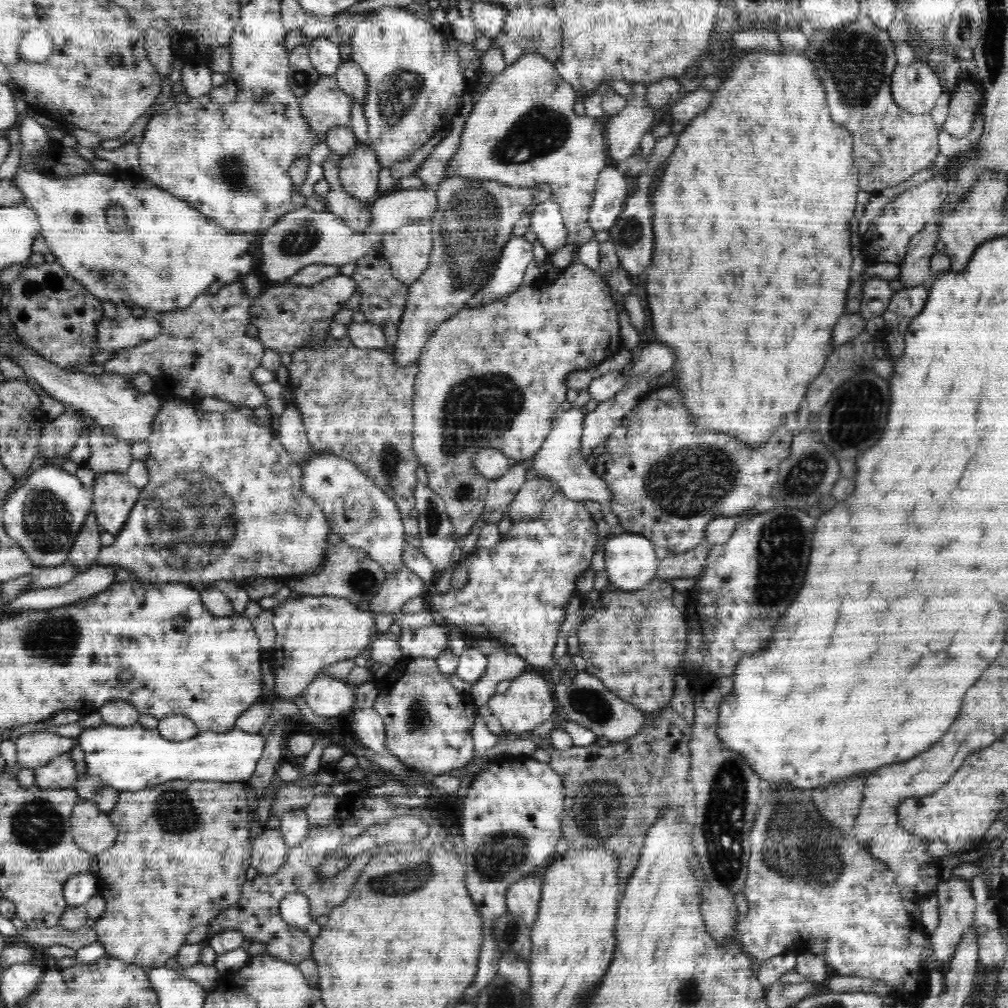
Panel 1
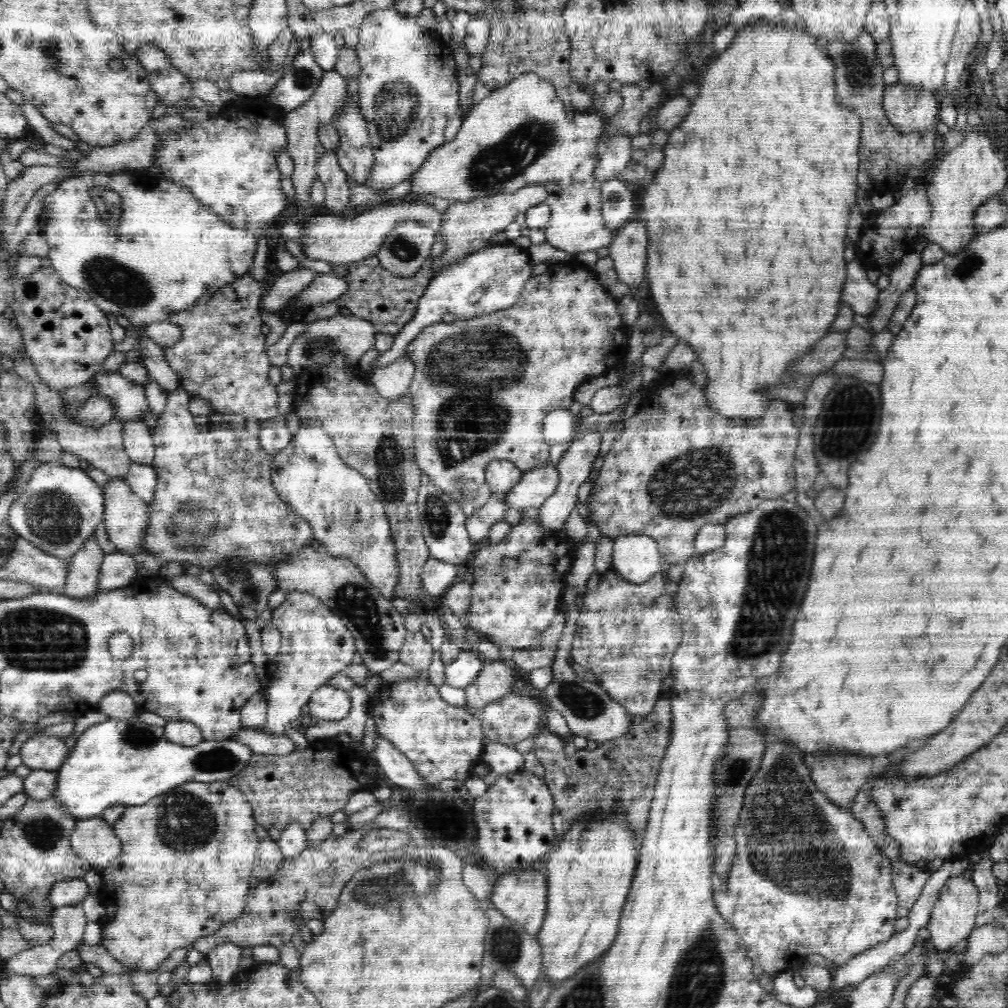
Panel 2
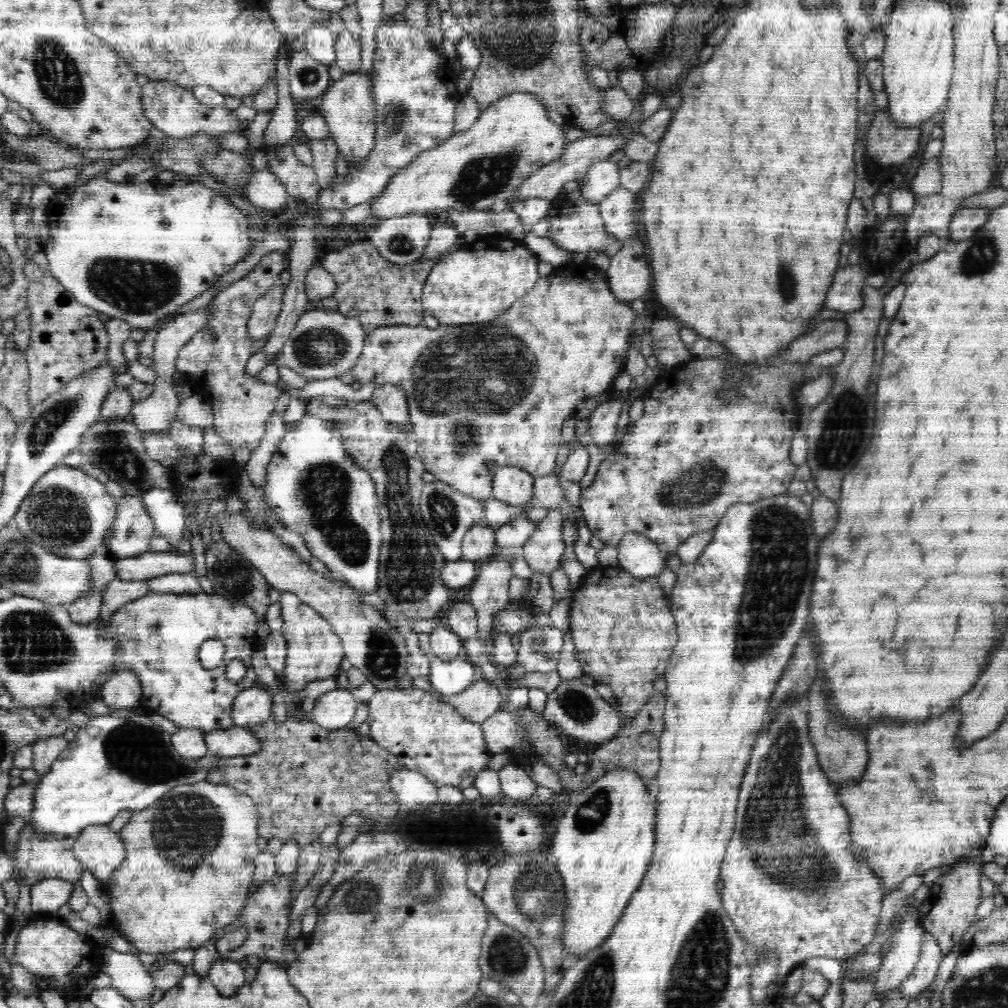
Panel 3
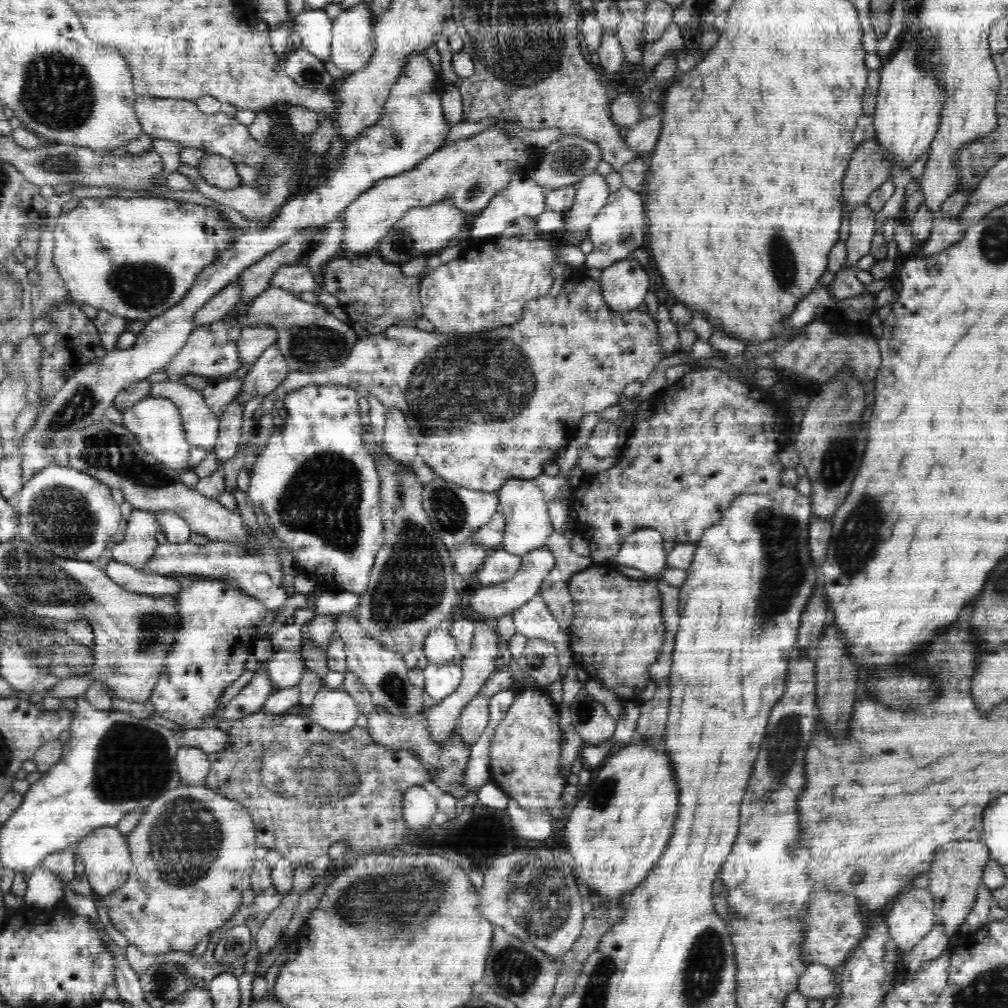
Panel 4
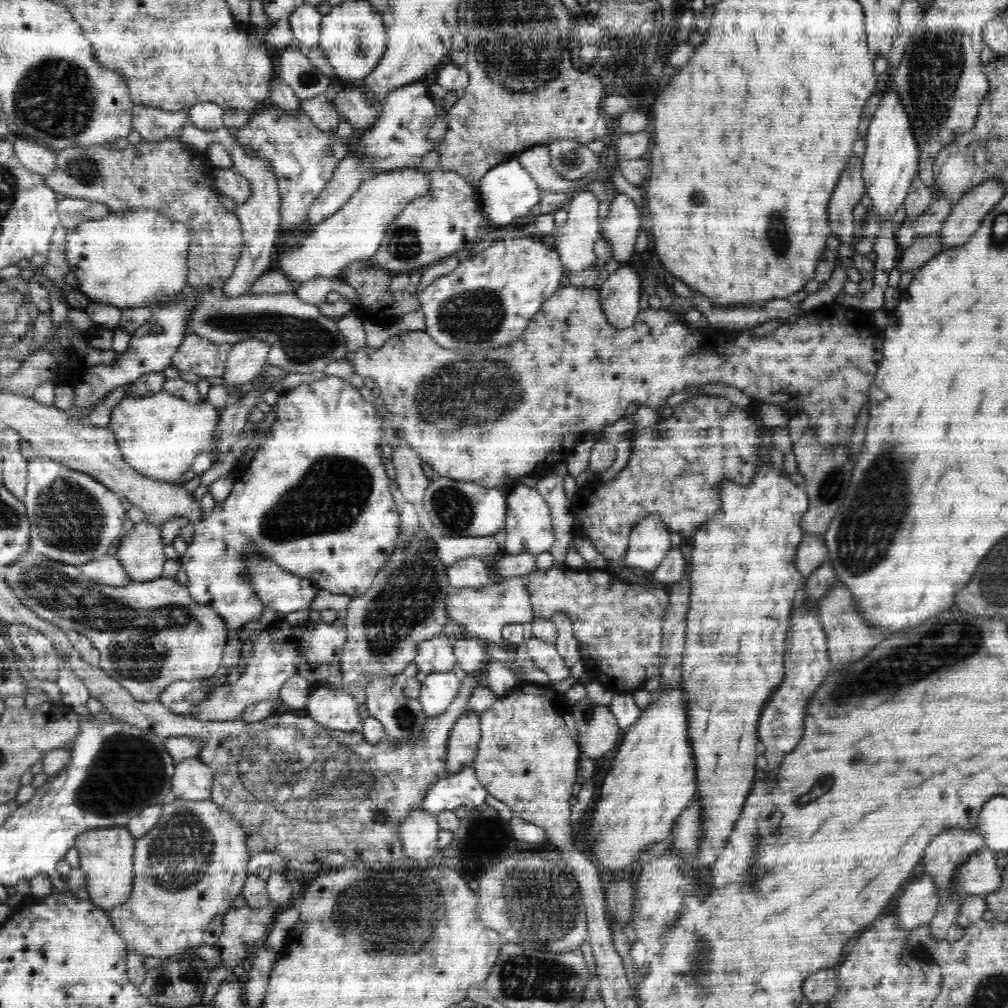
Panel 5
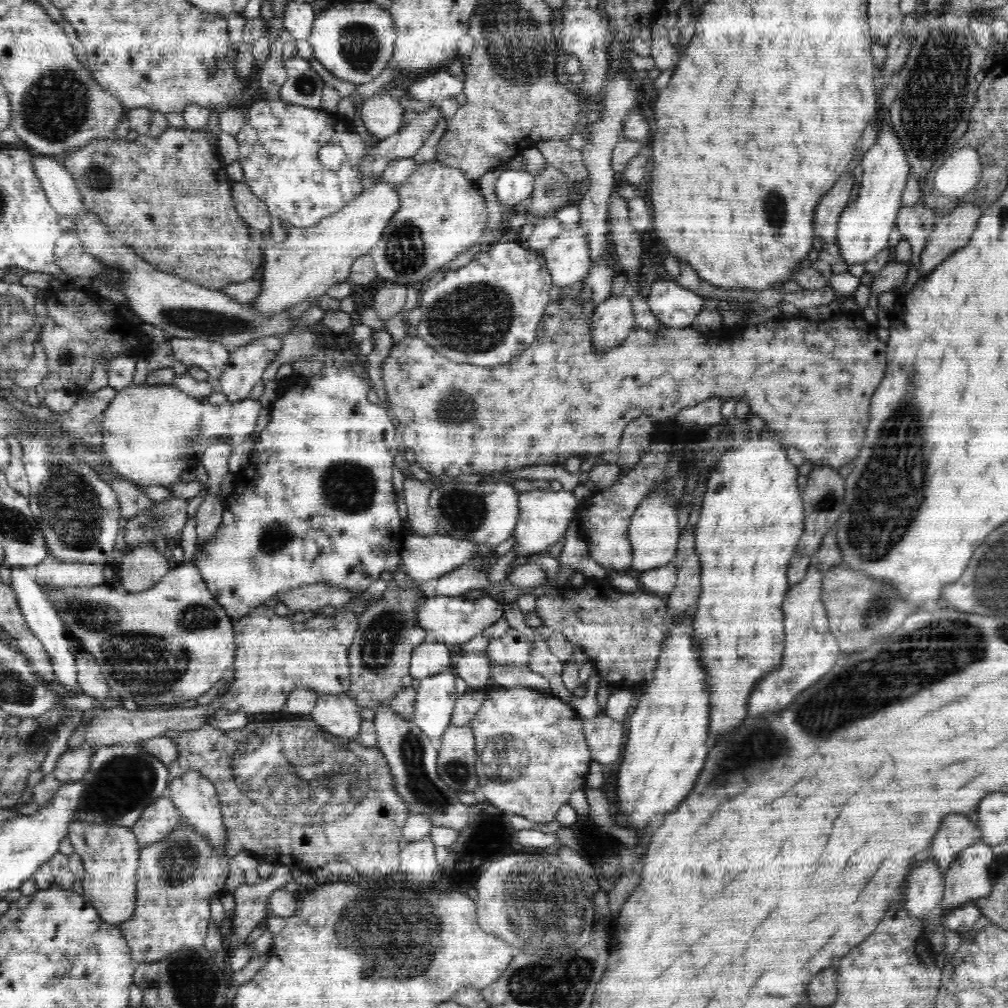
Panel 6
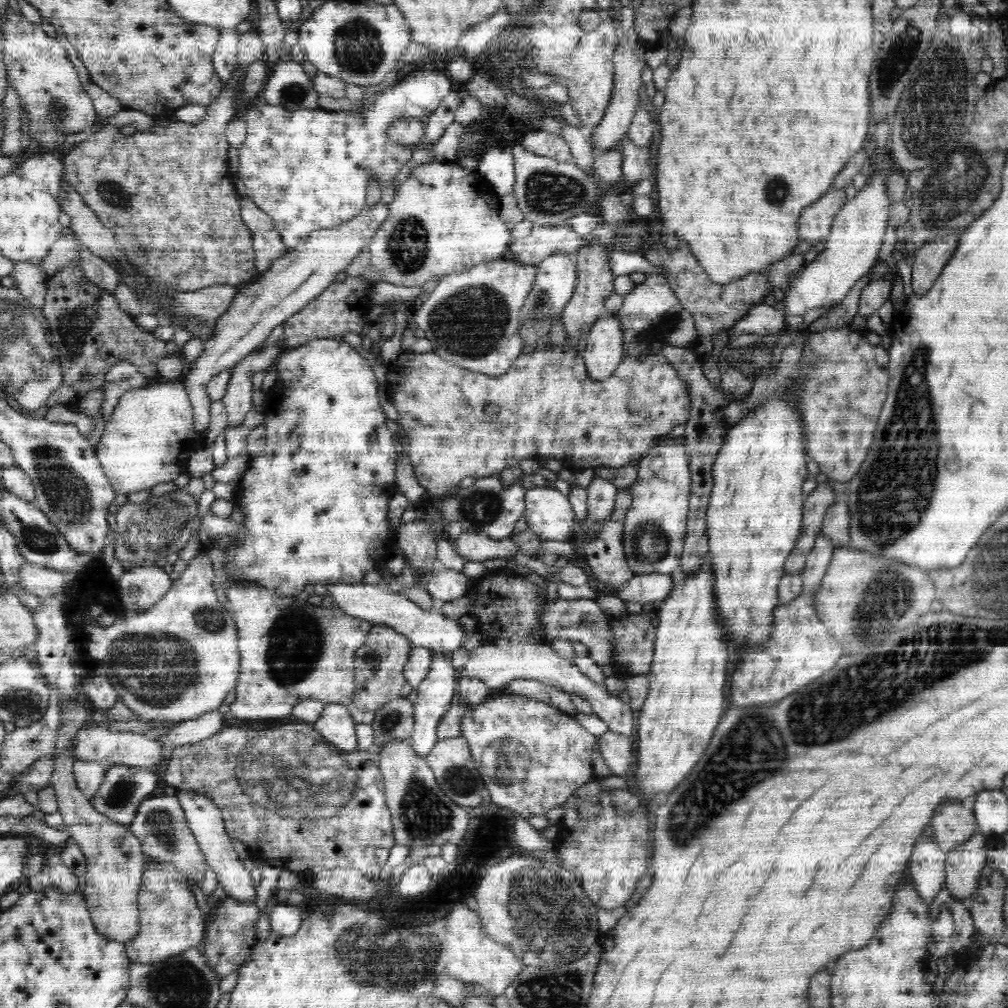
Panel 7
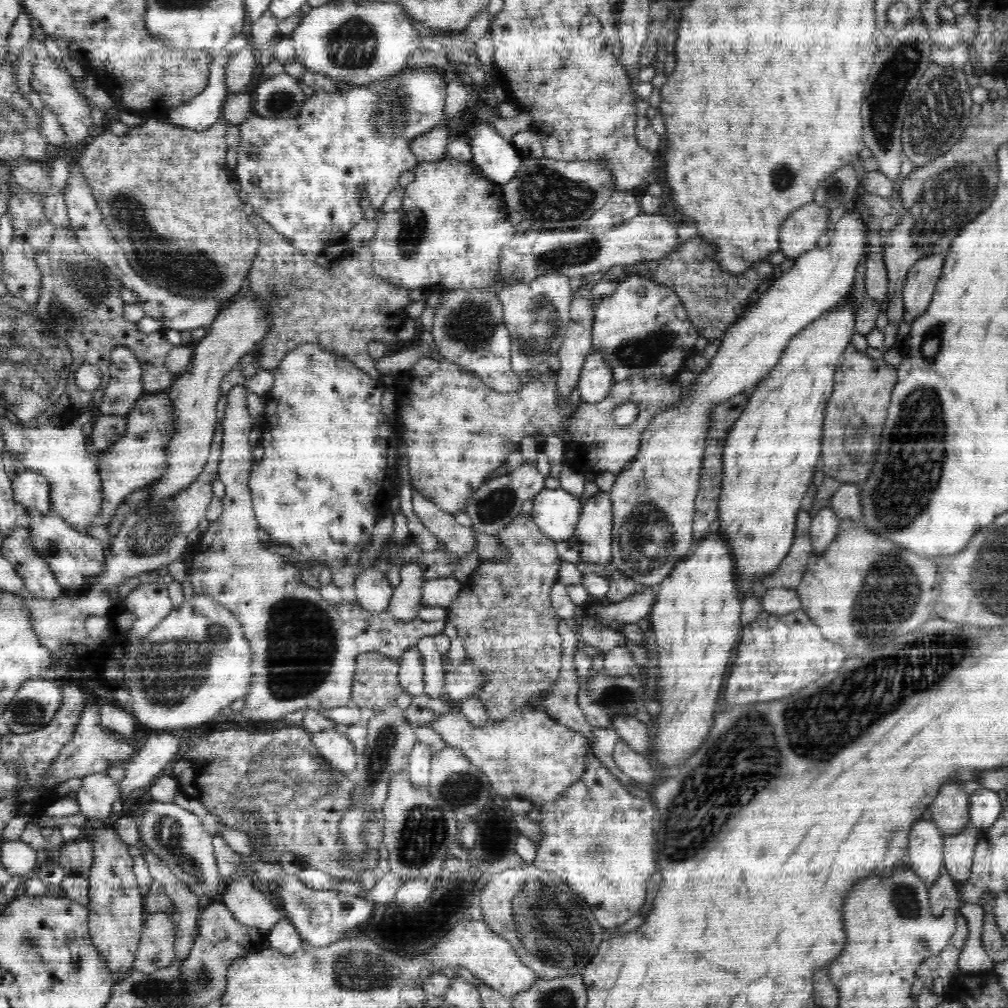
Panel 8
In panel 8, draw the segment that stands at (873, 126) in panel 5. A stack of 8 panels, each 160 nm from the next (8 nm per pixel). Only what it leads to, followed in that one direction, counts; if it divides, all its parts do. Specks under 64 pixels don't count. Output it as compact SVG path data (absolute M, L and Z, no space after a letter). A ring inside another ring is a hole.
M848 211L837 222L827 247L803 252L779 279L764 286L757 301L749 304L738 320L725 330L717 353L709 360L707 368L692 382L687 396L681 398L678 406L660 412L646 427L636 459L628 468L616 474L609 492L612 507L611 559L614 567L624 576L644 586L660 584L681 560L691 555L695 544L695 500L712 408L738 393L749 393L778 364L783 351L798 332L812 325L817 318L842 302L849 294L858 260L864 256L864 244L868 244L867 228L864 228L862 219L858 212Z

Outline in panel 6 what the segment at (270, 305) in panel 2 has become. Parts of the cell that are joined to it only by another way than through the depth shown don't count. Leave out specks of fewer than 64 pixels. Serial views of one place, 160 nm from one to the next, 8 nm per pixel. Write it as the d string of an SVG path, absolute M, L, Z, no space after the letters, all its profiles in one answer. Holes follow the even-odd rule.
M280 335L259 338L229 354L228 364L219 376L218 390L229 402L246 400L252 388L262 380L268 366L284 346Z

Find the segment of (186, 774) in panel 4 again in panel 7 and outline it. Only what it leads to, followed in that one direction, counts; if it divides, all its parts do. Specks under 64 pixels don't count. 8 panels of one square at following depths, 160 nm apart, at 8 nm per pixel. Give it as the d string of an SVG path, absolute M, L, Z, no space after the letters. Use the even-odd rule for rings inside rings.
M175 790L181 808L184 810L188 826L194 833L200 851L206 857L208 868L214 870L217 874L222 890L231 896L234 900L240 902L250 902L256 899L256 889L252 885L250 873L241 863L241 859L232 847L232 841L224 828L224 819L222 811L214 805L214 803L203 794L198 794L193 790Z

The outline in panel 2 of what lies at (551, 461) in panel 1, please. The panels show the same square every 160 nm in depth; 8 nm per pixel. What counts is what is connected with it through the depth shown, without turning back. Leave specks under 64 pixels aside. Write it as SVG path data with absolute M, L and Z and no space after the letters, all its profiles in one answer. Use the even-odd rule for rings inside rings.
M552 463L523 472L520 482L505 494L508 509L522 513L526 508L540 508L543 502L554 494L560 483L557 466Z

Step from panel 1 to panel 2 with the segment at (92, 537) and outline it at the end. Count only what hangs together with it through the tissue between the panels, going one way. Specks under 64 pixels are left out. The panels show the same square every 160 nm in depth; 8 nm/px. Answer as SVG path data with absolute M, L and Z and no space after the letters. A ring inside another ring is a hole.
M95 538L89 539L69 563L64 595L74 599L97 596L104 556Z

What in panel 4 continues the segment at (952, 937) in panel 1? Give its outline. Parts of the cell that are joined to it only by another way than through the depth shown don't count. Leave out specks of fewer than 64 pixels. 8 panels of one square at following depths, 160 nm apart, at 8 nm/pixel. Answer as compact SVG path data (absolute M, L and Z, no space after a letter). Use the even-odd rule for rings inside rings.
M983 840L976 843L974 841L958 841L946 844L946 848L942 847L942 850L934 855L933 862L930 863L928 868L929 879L925 885L934 897L934 922L942 923L942 927L948 933L948 938L959 930L976 902L976 895L981 886L982 873L990 859L989 854L988 845Z

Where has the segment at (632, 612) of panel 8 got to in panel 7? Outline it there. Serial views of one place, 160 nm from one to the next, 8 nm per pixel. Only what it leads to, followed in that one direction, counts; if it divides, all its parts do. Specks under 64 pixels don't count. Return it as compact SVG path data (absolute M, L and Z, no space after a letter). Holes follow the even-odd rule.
M670 574L635 575L622 588L615 592L618 599L632 604L659 603L672 592L674 580Z

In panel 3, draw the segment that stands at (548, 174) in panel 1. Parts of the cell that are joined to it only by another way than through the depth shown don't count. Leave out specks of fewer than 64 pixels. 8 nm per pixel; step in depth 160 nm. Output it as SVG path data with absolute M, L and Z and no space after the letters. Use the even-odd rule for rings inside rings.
M512 93L510 96L504 96L500 100L492 102L488 109L484 109L478 121L468 130L462 133L454 132L453 135L445 140L442 144L437 147L431 148L429 151L421 152L420 156L417 156L408 167L398 171L396 176L389 182L389 187L386 188L382 194L376 196L371 204L371 216L378 218L378 220L386 220L394 218L394 216L404 216L405 214L412 213L427 213L433 214L435 212L448 210L453 208L458 212L468 212L471 210L493 210L499 208L508 199L515 196L516 190L527 180L530 175L533 175L541 166L552 163L556 159L560 159L564 155L565 148L568 147L568 140L564 138L564 132L560 126L552 124L548 120L548 114L546 114L546 106L541 97L538 94L532 93ZM574 200L574 204L570 206L568 212L564 212L564 208L560 208L560 210L549 212L550 232L548 232L548 236L558 247L572 254L596 250L606 252L610 256L616 254L622 248L622 241L616 240L606 232L598 204L590 204L588 200Z

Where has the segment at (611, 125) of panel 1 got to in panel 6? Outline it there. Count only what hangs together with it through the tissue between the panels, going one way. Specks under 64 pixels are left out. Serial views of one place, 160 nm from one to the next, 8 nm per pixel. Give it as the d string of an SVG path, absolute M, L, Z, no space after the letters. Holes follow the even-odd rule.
M579 224L574 230L558 234L542 255L553 277L553 285L561 289L579 285L591 268L589 244Z

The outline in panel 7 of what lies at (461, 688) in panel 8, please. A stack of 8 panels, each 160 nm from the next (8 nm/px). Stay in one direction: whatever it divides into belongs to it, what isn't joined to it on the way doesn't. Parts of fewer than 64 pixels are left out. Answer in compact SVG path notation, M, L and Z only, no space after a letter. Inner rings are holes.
M498 638L490 643L470 650L470 658L463 667L458 670L459 678L478 679L488 685L492 691L505 689L510 680L534 679L542 683L558 687L563 691L577 694L580 698L588 700L593 708L593 714L598 715L612 731L630 737L634 734L634 709L630 704L624 703L620 697L610 695L608 689L602 683L590 680L580 672L575 664L560 658L558 653L550 647L548 642L542 644L533 638Z

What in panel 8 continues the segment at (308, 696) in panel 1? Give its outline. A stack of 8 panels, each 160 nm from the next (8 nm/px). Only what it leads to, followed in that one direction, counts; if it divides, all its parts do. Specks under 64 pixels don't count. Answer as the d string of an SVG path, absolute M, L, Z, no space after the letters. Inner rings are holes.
M343 726L324 728L322 732L312 735L313 743L317 745L317 751L321 753L332 768L337 772L348 773L356 768L356 751L348 736L342 731Z

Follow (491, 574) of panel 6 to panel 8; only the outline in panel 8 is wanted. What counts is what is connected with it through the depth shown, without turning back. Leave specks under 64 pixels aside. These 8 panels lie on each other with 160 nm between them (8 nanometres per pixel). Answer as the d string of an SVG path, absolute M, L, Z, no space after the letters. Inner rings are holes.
M562 487L554 490L544 488L532 499L533 509L530 518L538 526L538 529L557 544L568 541L577 528L583 500L570 494L570 492L566 492Z

